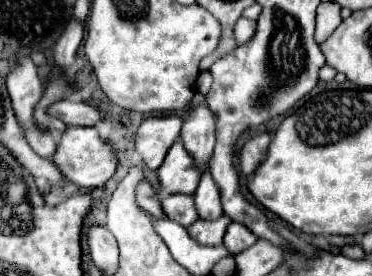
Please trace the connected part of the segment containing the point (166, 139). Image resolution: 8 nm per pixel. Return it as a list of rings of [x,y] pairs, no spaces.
[[[179,116],[143,120],[135,134],[135,150],[139,152],[147,168],[157,170],[161,166],[167,150],[171,148],[171,144],[177,142],[179,130],[181,130]]]

